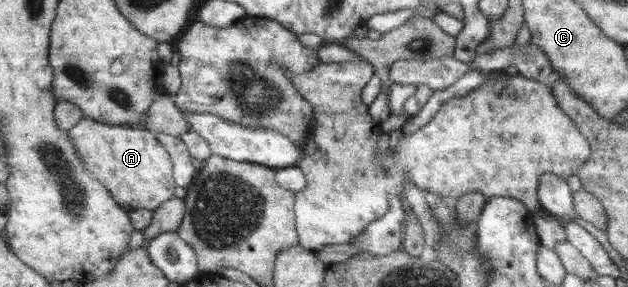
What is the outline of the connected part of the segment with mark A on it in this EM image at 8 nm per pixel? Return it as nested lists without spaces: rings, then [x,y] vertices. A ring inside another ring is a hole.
[[[81,117],[81,120],[67,131],[67,136],[73,148],[77,150],[79,158],[83,160],[85,168],[93,174],[95,180],[99,180],[105,186],[107,192],[113,196],[113,200],[116,200],[125,212],[129,213],[138,208],[153,211],[160,204],[174,197],[176,182],[173,178],[172,162],[169,153],[165,152],[165,147],[159,143],[155,133],[144,128],[108,125],[89,117]]]

